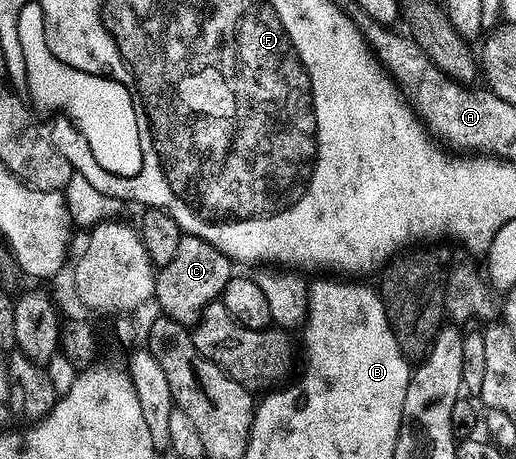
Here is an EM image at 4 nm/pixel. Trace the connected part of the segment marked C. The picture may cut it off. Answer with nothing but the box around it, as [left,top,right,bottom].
[153,235,235,327]

